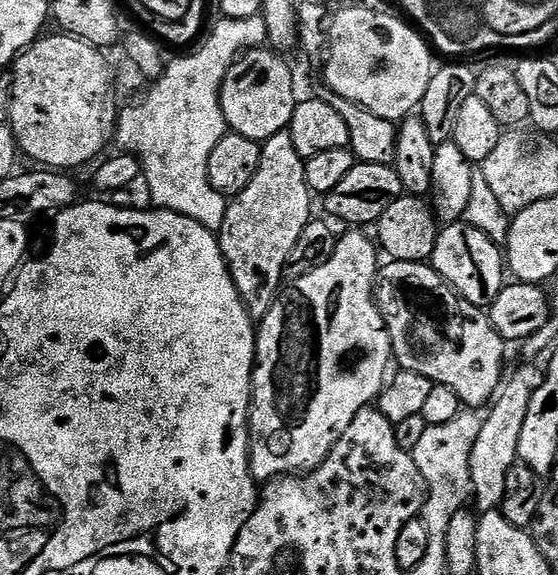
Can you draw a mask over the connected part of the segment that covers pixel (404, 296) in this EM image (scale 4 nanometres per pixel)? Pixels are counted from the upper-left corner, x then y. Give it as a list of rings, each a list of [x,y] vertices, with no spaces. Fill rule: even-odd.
[[[394,260],[380,265],[375,300],[391,337],[394,361],[402,369],[417,372],[436,386],[453,388],[467,408],[486,407],[496,397],[505,378],[503,337],[493,328],[490,313],[455,293],[434,266]]]

